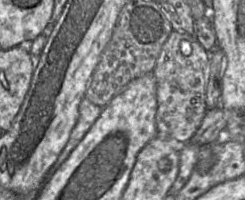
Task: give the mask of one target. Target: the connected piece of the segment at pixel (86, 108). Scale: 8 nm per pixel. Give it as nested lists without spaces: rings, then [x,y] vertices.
[[[86,97],[83,98],[79,105],[79,115],[78,120],[71,131],[69,139],[61,151],[57,161],[51,167],[49,172],[46,175],[46,180],[49,179],[56,170],[60,167],[61,164],[69,157],[71,152],[77,147],[80,141],[84,138],[86,133],[89,131],[91,126],[96,122],[100,116],[103,108],[95,105]]]

